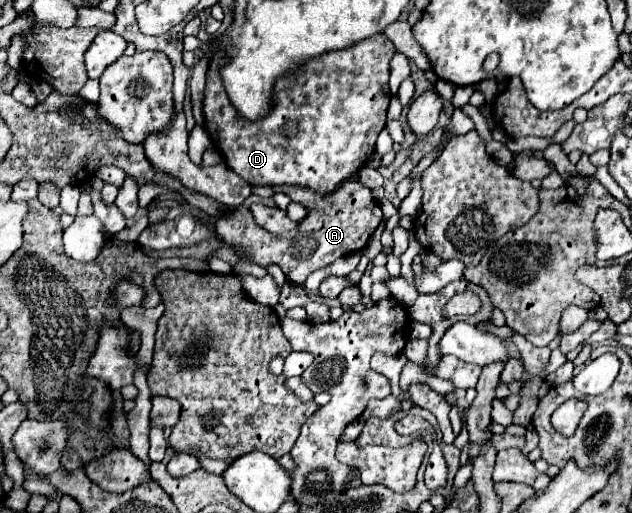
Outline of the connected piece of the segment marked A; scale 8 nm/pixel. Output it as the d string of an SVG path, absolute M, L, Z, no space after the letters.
M344 180L332 194L318 194L310 188L300 186L284 186L284 194L288 194L294 202L300 202L310 210L302 224L298 224L298 228L280 236L268 234L264 228L252 222L250 210L240 206L234 212L228 212L218 218L216 232L224 246L232 248L234 252L240 252L240 256L250 262L254 260L262 268L270 264L280 266L288 282L294 284L304 284L310 272L332 264L340 256L362 250L382 220L382 210L374 202L372 192L362 182Z

